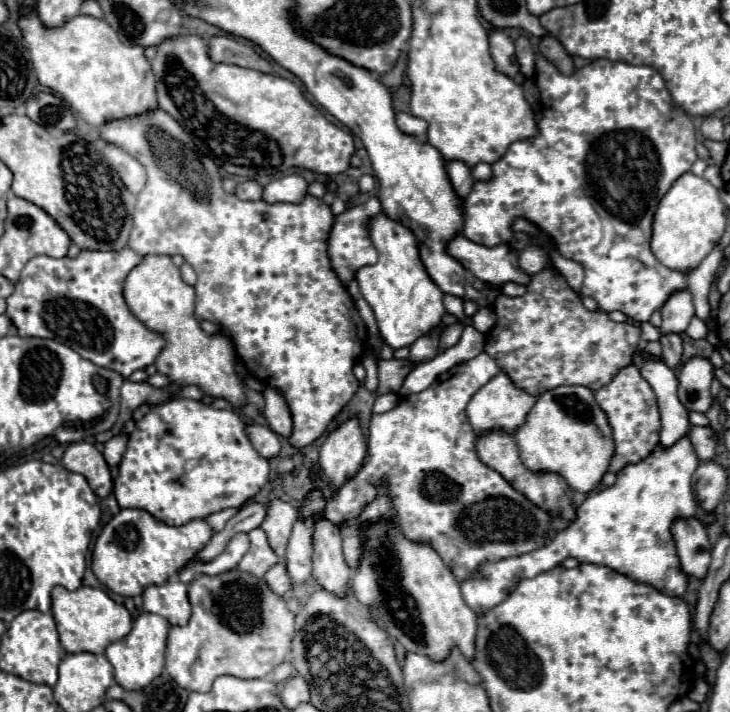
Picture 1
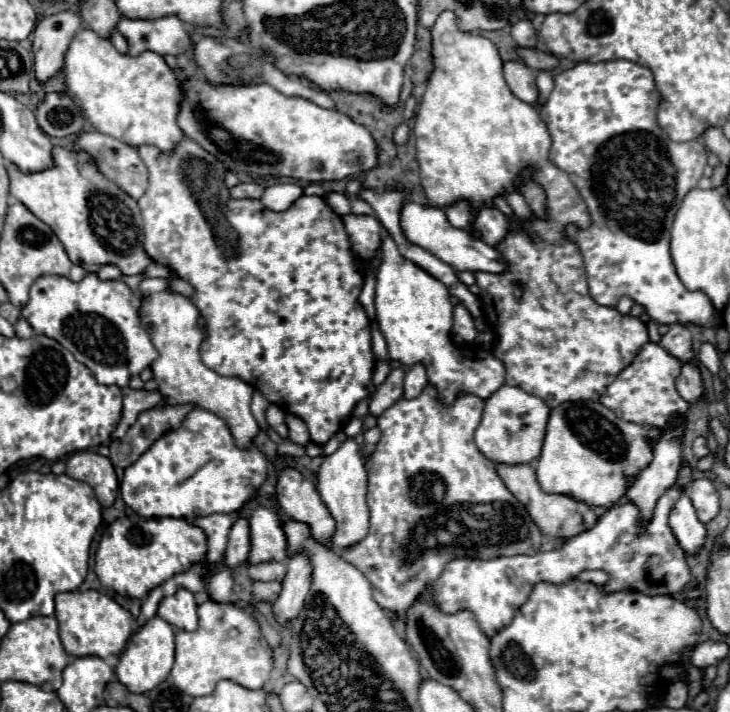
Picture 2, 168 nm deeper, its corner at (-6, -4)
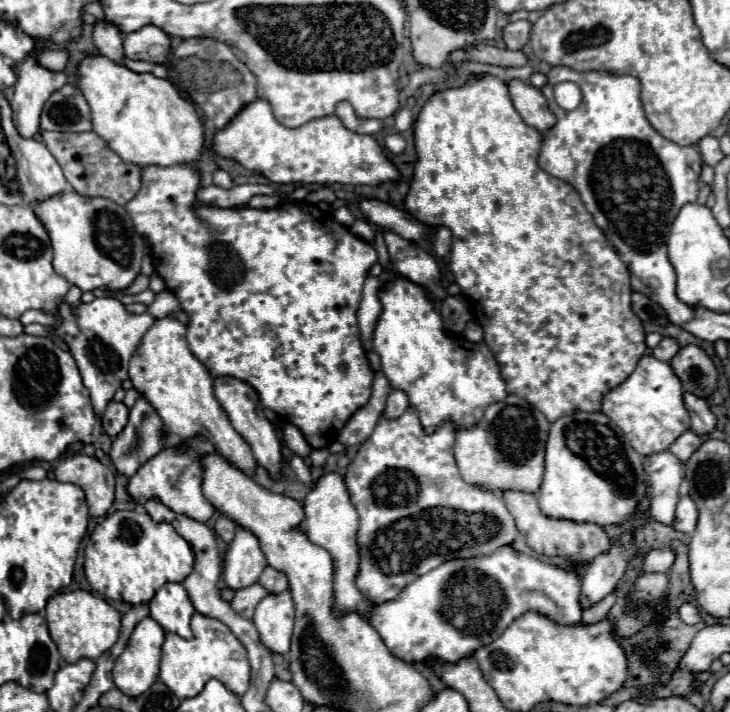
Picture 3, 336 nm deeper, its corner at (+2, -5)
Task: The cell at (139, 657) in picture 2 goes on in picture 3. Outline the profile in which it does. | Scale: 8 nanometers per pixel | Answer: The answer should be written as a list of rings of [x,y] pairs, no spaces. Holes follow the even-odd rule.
[[[145,618],[135,626],[125,652],[115,660],[115,668],[113,668],[113,682],[123,694],[139,696],[145,690],[149,690],[149,686],[157,680],[163,640],[165,640],[165,630],[153,618]]]

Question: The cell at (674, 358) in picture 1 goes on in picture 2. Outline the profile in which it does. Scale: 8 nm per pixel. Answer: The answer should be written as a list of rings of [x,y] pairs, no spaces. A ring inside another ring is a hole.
[[[683,363],[681,375],[677,379],[677,391],[687,403],[697,403],[701,399],[703,381],[701,381],[701,375],[699,375],[697,367],[693,367],[691,363]]]

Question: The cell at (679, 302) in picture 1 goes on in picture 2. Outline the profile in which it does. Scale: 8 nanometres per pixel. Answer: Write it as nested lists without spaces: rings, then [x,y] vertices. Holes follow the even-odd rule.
[[[675,323],[669,327],[669,331],[661,337],[659,343],[667,353],[677,357],[681,363],[693,363],[693,349],[691,349],[691,333],[685,325]]]

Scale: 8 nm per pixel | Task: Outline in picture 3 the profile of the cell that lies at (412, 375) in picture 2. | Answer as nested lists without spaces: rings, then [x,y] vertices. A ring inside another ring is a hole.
[[[391,390],[389,398],[387,398],[387,406],[385,406],[385,416],[387,418],[397,418],[401,416],[409,406],[409,398],[405,396],[403,390]]]

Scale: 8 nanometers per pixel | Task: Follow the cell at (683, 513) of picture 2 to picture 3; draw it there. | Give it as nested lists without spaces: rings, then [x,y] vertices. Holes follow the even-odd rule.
[[[661,452],[645,460],[645,472],[653,488],[651,520],[673,526],[679,500],[679,484],[683,480],[681,462],[671,452]]]

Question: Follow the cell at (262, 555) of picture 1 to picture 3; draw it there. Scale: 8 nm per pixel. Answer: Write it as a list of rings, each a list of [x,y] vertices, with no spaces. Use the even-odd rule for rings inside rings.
[[[267,566],[259,578],[259,584],[267,588],[267,592],[283,592],[285,588],[289,588],[289,582],[287,582],[287,576],[271,566]]]

